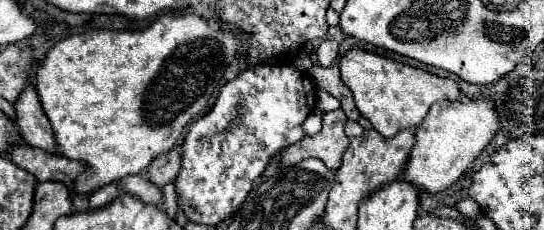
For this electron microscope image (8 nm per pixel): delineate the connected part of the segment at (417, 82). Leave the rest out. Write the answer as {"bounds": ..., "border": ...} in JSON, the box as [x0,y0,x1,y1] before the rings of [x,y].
{"bounds":[339,49,459,137],"border":[[[349,49],[339,63],[341,81],[351,89],[359,113],[371,121],[383,137],[393,137],[401,127],[415,127],[429,113],[435,101],[459,99],[459,85],[453,79],[443,79],[423,69],[381,57],[365,49]]]}

